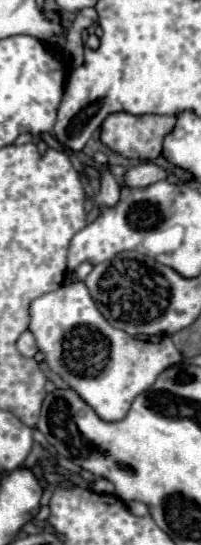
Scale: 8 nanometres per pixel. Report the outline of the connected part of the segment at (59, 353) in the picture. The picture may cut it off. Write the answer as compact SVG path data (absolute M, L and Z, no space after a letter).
M83 281L65 283L57 291L41 295L39 299L35 299L31 303L29 315L31 315L29 331L35 335L39 351L45 353L45 363L55 373L59 373L61 379L67 381L69 387L75 389L79 393L79 397L87 405L91 405L95 409L95 413L105 421L123 419L123 415L127 415L135 395L147 391L155 383L157 375L163 369L167 369L169 365L179 363L183 359L179 349L173 345L173 341L169 337L151 337L151 339L131 337L125 331L119 331L119 329L111 327L107 323L107 319L103 319L103 315L95 307L95 303L89 295L89 289Z

